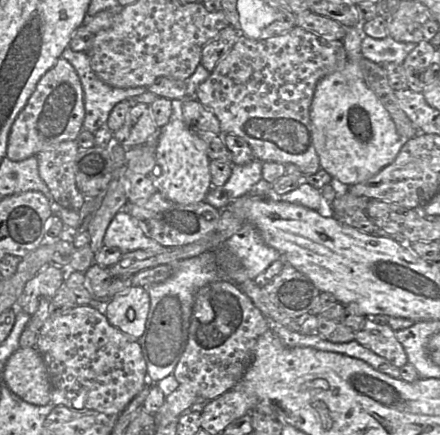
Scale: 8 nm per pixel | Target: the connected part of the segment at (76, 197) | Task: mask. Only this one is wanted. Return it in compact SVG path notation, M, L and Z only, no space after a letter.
M77 140L49 145L37 153L41 179L54 200L69 210L78 211L86 197L76 182L76 157L80 151Z

